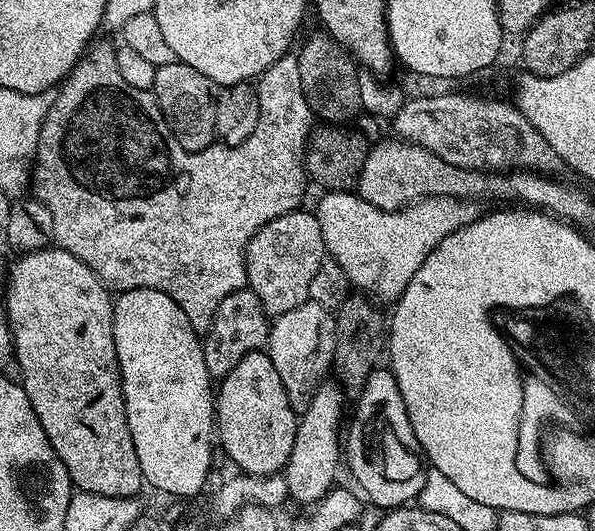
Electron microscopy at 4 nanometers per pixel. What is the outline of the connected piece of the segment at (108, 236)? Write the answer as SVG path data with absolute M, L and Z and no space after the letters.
M99 43L90 45L89 51L76 62L66 80L58 85L49 106L49 114L45 114L39 145L35 151L35 166L31 173L30 187L33 189L34 199L40 200L49 210L49 214L53 214L54 243L69 254L81 258L81 262L85 262L90 271L96 272L108 289L116 293L128 292L134 288L161 290L161 294L169 294L169 298L173 298L173 302L177 302L177 306L185 310L189 326L194 332L206 334L217 314L217 306L221 306L221 302L225 302L229 294L247 283L247 243L253 238L255 231L285 214L296 211L302 205L299 203L303 200L303 187L309 184L303 153L307 151L307 141L313 131L313 115L302 94L298 62L295 58L278 60L258 77L255 93L259 103L259 117L253 134L245 138L245 142L233 145L216 142L200 152L187 152L181 142L173 138L154 95L145 90L137 90L137 86L129 86L129 82L121 78L121 73L117 70L116 45Z

